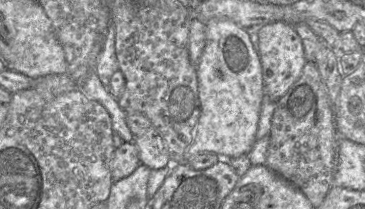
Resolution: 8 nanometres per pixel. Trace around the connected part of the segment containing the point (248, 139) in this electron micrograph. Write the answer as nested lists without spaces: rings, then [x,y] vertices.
[[[211,19],[206,22],[206,45],[197,65],[197,77],[201,115],[194,140],[185,151],[183,161],[189,161],[204,152],[215,153],[222,158],[249,154],[256,142],[264,83],[260,55],[255,51],[247,31],[228,19]]]

